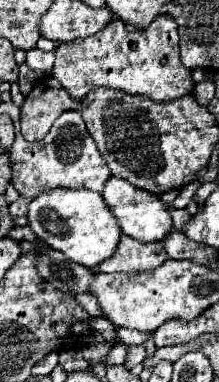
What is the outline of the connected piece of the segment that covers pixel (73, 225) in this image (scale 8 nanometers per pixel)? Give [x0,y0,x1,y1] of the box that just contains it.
[26,189,122,267]

